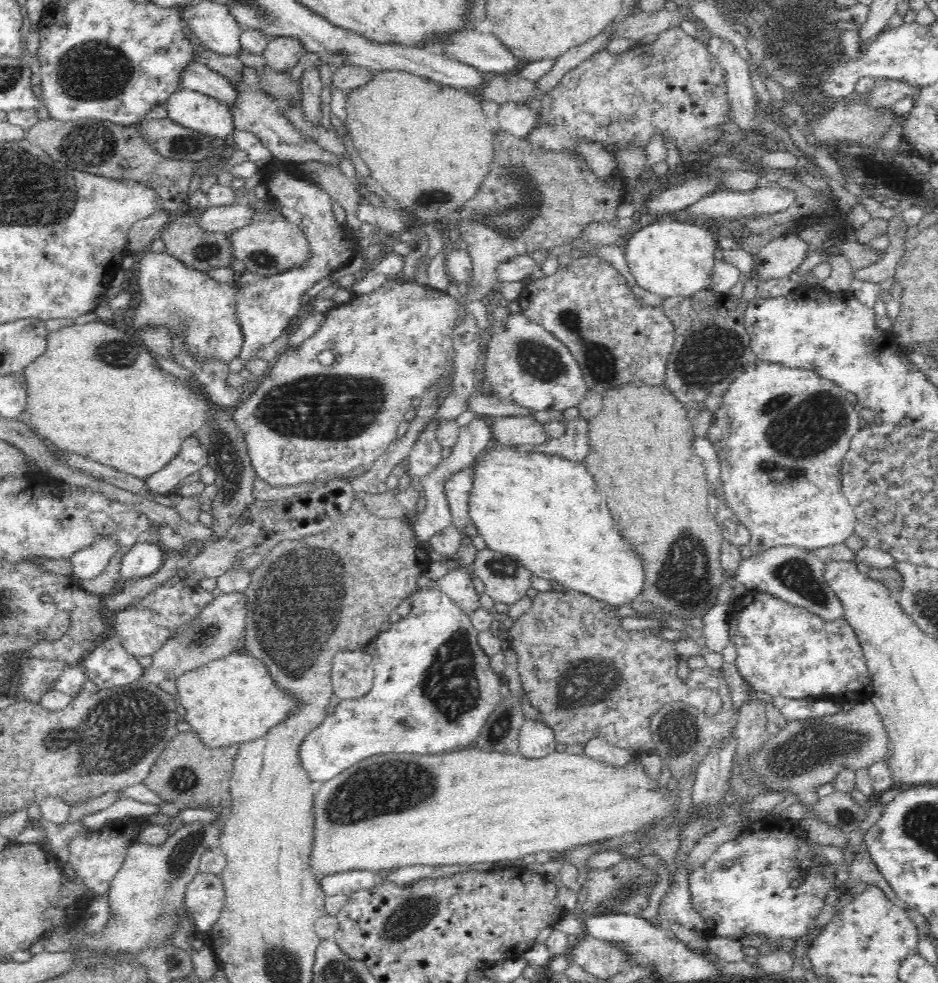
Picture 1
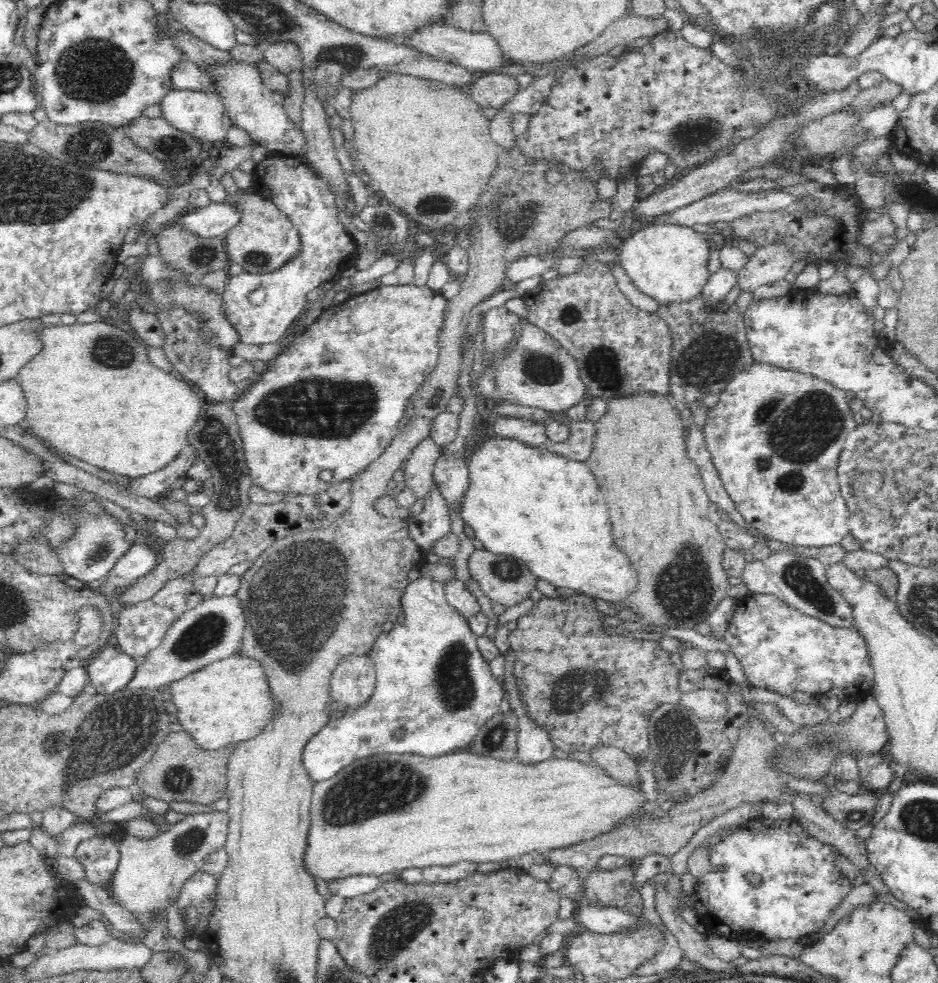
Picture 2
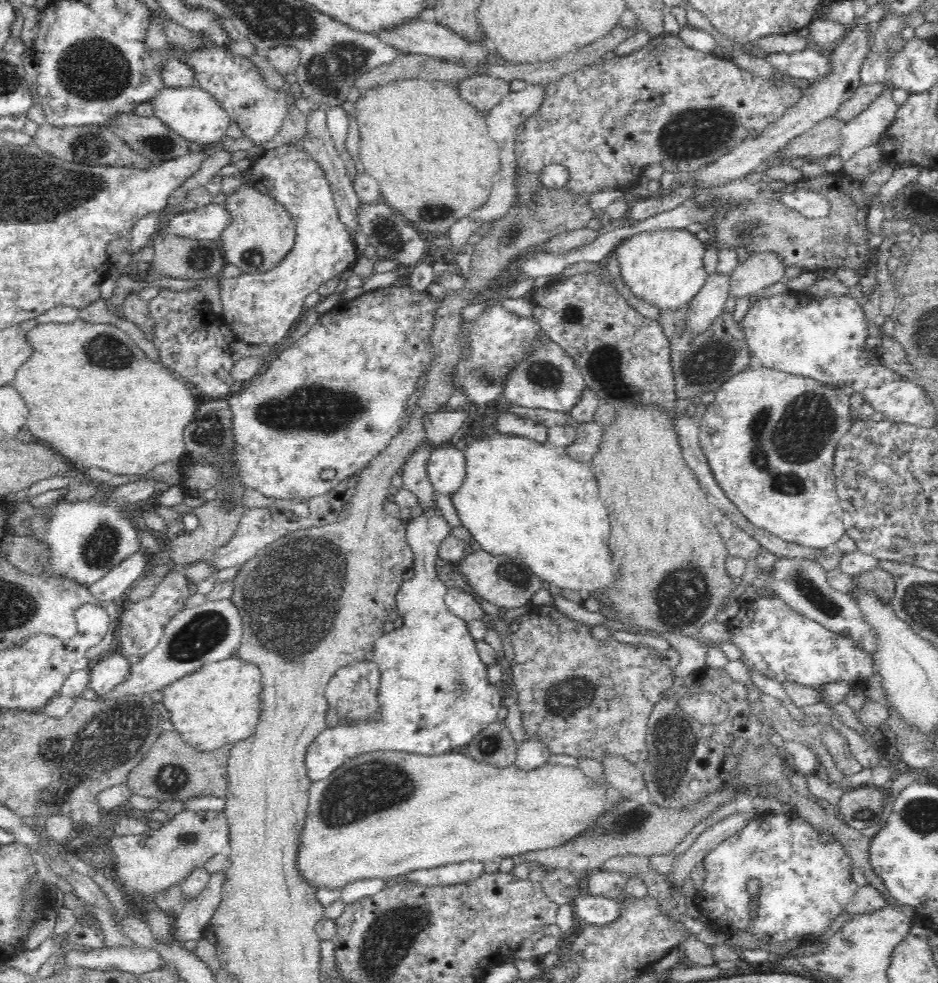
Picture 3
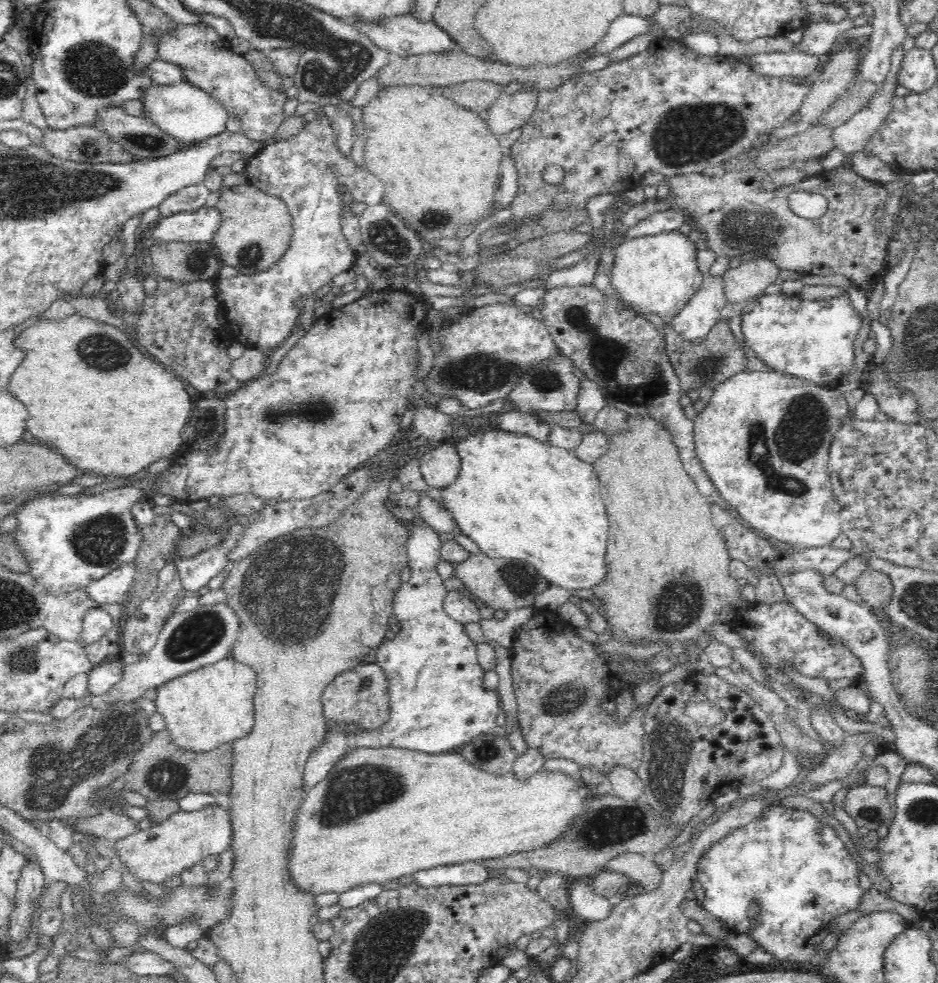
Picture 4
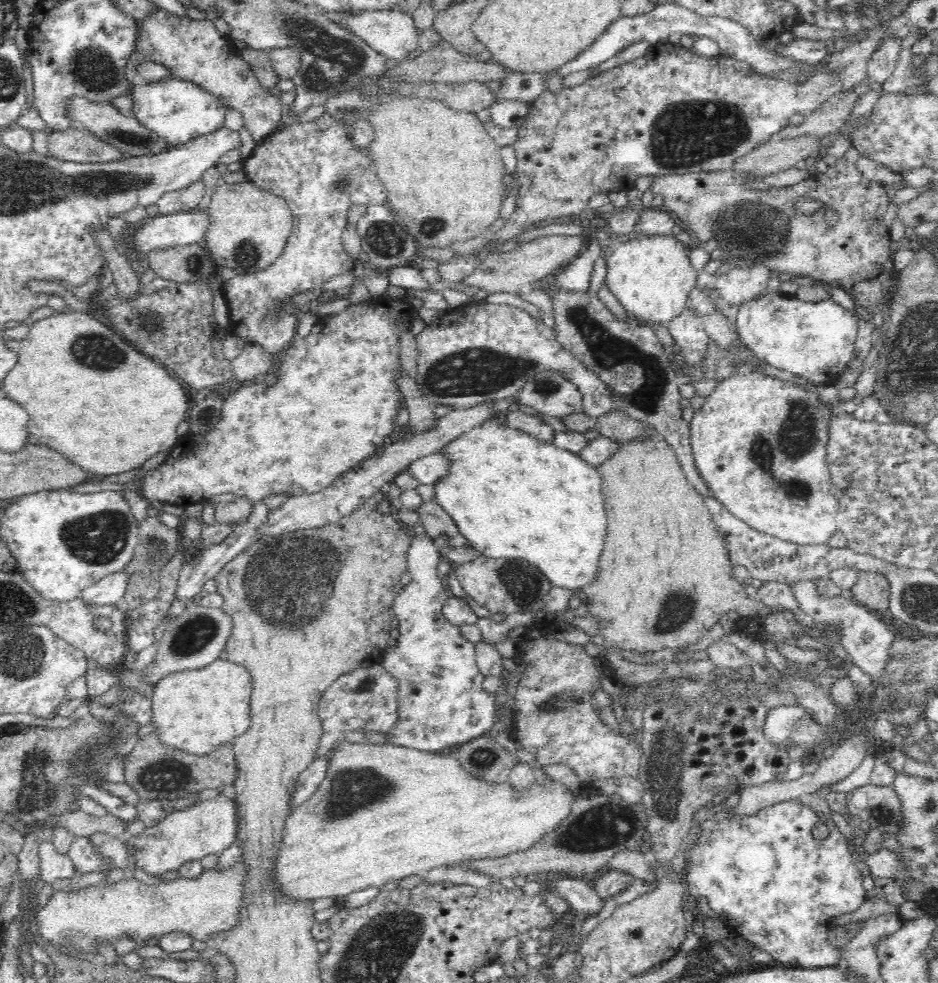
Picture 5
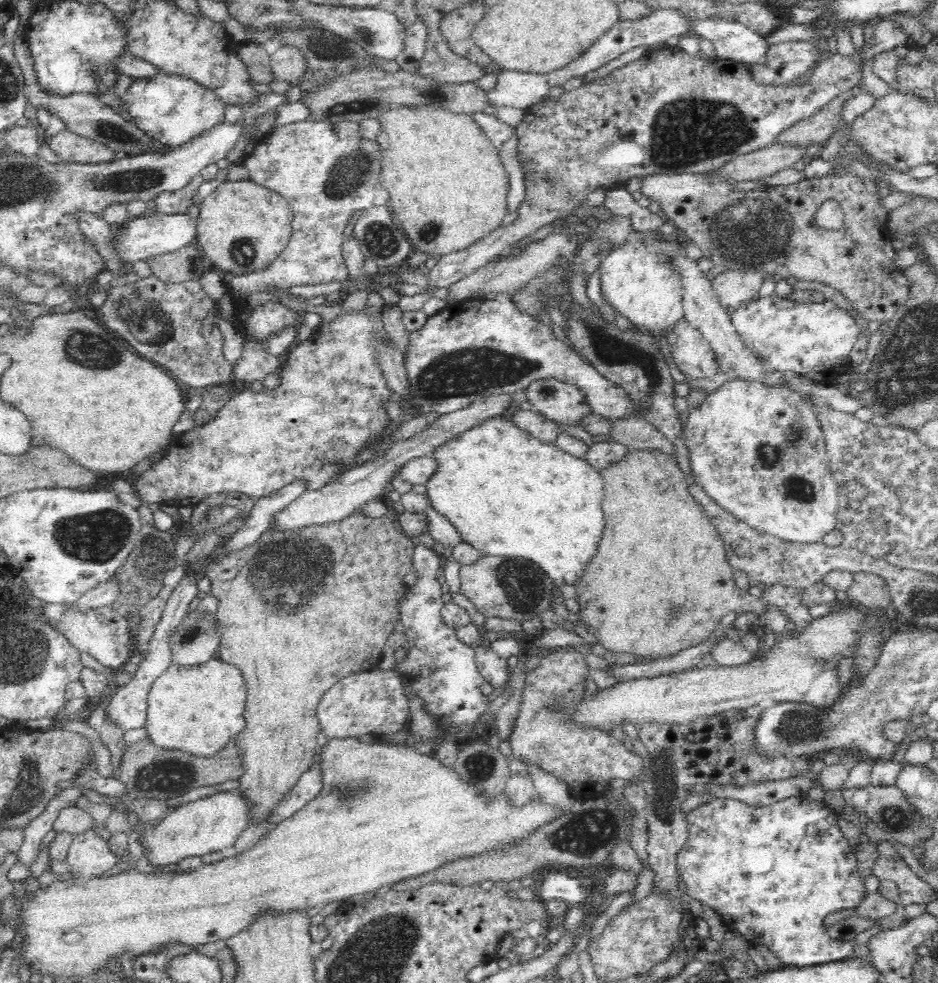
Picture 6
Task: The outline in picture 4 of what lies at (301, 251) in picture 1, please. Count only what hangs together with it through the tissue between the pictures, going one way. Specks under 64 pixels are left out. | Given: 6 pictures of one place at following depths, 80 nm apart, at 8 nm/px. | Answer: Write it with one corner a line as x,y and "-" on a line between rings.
248,182
220,190
218,204
223,221
212,244
219,251
223,265
235,266
243,275
268,270
290,249
294,233
293,219
287,205
277,197
258,190

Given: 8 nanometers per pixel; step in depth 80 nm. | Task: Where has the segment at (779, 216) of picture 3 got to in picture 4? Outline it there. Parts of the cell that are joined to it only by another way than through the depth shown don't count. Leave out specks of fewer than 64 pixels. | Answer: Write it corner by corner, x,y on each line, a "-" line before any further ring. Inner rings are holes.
848,156
843,166
836,170
822,171
774,191
762,190
766,173
756,168
722,175
711,172
675,175
665,180
670,185
669,198
674,200
673,207
684,210
697,223
707,241
707,250
729,258
742,256
742,261
751,261
758,256
772,258
780,270
802,274
843,274
854,286
866,290
874,280
883,279
889,269
885,260
889,242
886,227
882,223
879,234
874,217
875,210
886,203
889,194
882,184
852,172
850,159
-
796,191
825,197
829,203
826,214
806,219
792,213
789,195

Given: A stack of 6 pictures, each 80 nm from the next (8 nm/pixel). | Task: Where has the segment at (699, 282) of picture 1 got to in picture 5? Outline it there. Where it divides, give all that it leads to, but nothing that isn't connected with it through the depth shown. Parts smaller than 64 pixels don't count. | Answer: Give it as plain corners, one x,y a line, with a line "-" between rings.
677,236
621,238
606,258
606,286
631,319
668,325
686,310
690,293
698,286
700,272
690,262
691,249

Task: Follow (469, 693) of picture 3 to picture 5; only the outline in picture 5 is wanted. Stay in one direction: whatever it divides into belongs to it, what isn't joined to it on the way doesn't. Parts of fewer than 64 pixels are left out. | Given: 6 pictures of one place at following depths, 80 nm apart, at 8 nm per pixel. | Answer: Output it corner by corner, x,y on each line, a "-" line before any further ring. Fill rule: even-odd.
420,530
413,531
413,538
407,550
407,572
412,579
394,599
394,614
399,620
399,636
396,646
386,647
382,656
381,666
388,671
398,683
398,718
396,726
386,733
388,744
404,748
420,750
424,753
440,753
474,738
490,734
497,723
500,710
496,706
496,696
483,688
485,675
476,665
476,648
452,621
448,621
443,613
443,606
448,596
440,580
438,564
442,559
441,549
438,550
435,538
-
331,750
321,757
314,757
306,770
302,771
297,782
292,808
302,806
303,802
306,802
316,792
318,786
322,784
327,774
328,766
330,766
330,753

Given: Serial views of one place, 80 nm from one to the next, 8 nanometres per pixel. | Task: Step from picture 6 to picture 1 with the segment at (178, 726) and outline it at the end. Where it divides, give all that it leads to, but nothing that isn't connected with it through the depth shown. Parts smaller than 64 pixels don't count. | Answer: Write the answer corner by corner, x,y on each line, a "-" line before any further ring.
242,651
212,660
175,681
180,696
178,704
188,710
187,723
212,748
258,740
301,708
301,700
274,682
260,658

